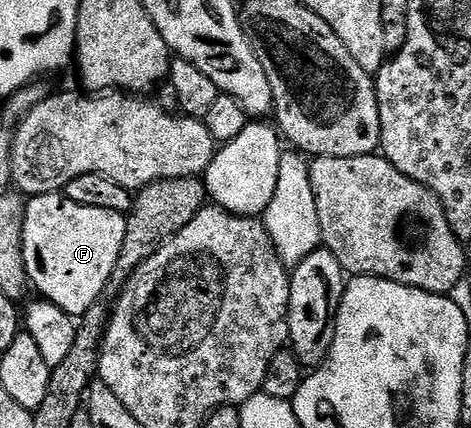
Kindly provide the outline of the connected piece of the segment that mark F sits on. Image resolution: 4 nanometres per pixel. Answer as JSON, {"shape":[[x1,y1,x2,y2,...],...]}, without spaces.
{"shape":[[66,193,37,194,28,197,23,212,23,259,27,269,27,281,40,290,48,302,57,304,66,314,82,316,104,297,107,282,111,279,117,256,121,256,121,244,125,244,127,220,124,215,109,212,105,208,85,208,85,204,73,204]]}

